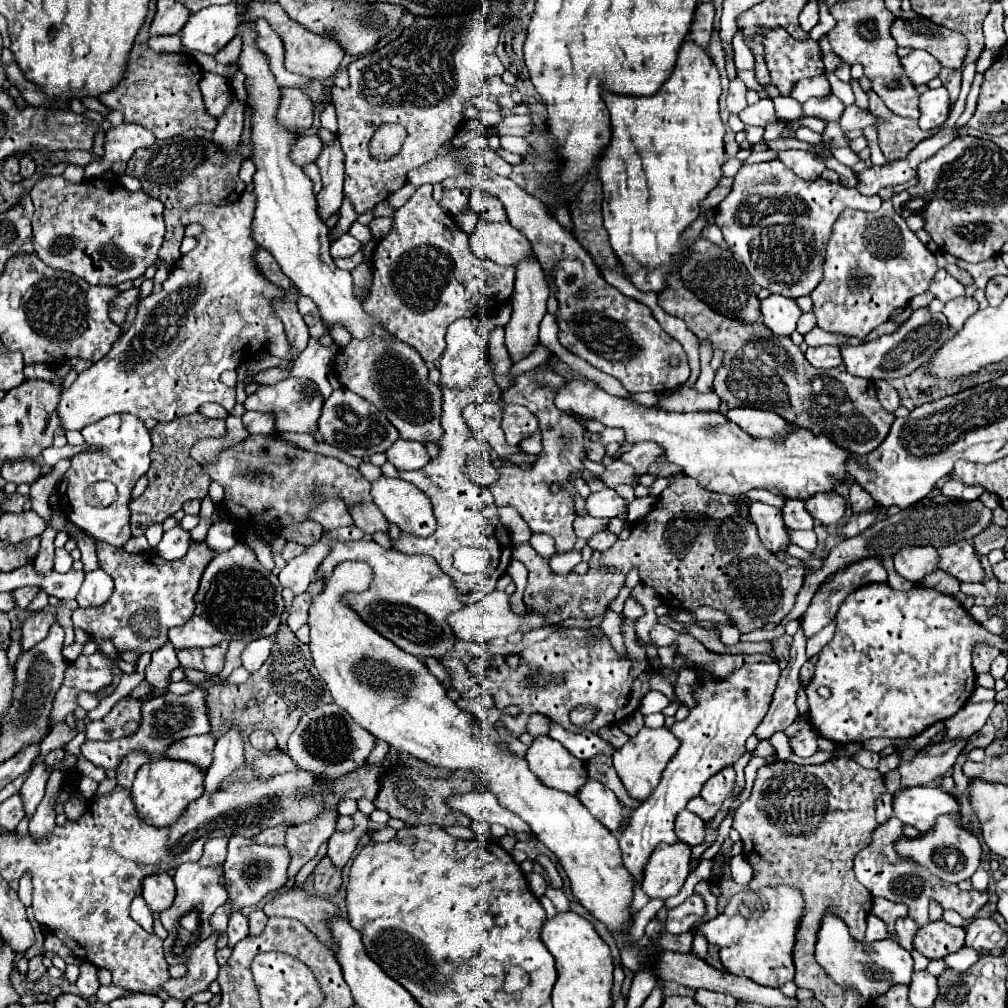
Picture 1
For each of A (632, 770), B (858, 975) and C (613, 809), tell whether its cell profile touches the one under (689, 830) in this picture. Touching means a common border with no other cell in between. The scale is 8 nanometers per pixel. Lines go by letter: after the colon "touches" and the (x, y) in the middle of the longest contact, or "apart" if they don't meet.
A: apart
B: apart
C: apart

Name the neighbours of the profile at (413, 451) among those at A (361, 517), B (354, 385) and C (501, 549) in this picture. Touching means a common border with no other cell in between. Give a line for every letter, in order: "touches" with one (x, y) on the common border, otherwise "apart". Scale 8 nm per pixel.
A: apart
B: touches (413, 440)
C: touches (416, 469)

